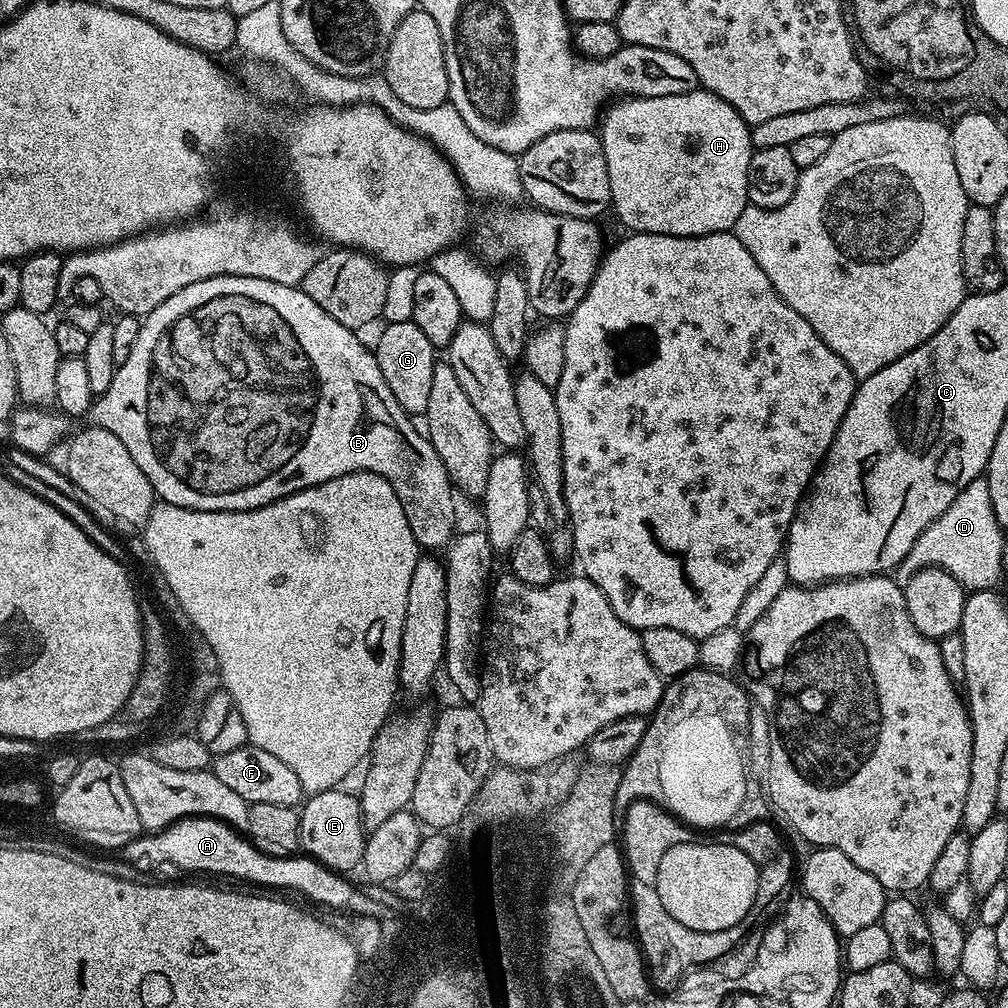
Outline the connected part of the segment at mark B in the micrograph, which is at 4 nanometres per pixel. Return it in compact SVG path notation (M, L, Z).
M219 276L218 278L206 278L206 282L194 282L194 286L186 286L186 290L178 290L178 294L173 294L170 298L166 298L166 302L162 302L162 306L158 306L150 313L149 316L143 317L140 325L140 333L138 334L138 342L134 342L134 346L130 350L130 358L126 358L126 362L122 362L117 367L114 374L114 382L110 382L110 386L104 392L103 396L99 397L93 403L90 413L95 427L105 428L110 430L110 434L114 434L122 441L122 446L126 446L126 450L130 450L130 458L134 458L134 462L138 466L138 470L142 470L142 474L146 474L146 478L150 482L153 493L163 503L173 504L174 506L182 506L189 508L192 512L249 512L255 508L261 508L267 504L272 504L276 500L282 499L283 496L293 496L296 492L301 492L307 488L313 488L319 484L330 482L334 478L342 478L346 474L354 474L355 472L373 472L379 476L384 476L386 482L390 482L390 486L394 486L394 494L398 494L398 498L402 502L404 512L408 516L410 522L410 530L414 534L416 543L424 550L436 550L432 548L440 548L443 544L448 544L448 549L442 555L442 563L444 565L444 573L446 574L446 642L444 643L444 662L442 665L443 675L448 675L450 683L456 687L456 692L461 701L476 702L480 699L480 673L482 668L482 645L486 640L486 605L490 600L490 577L492 572L492 559L494 553L487 534L483 530L476 532L464 532L461 536L456 536L452 540L452 531L456 528L456 500L452 497L454 493L454 485L452 479L448 477L446 466L442 462L442 458L438 458L438 450L434 450L434 446L428 440L427 435L423 431L420 432L415 428L413 417L402 410L402 406L398 406L398 398L394 398L394 394L390 394L390 386L386 386L386 378L382 378L382 370L378 370L378 362L376 361L376 353L371 347L368 348L359 340L357 333L353 329L342 326L342 322L334 322L334 318L330 318L330 314L326 314L326 310L322 310L322 306L318 306L318 302L314 302L314 298L310 298L299 286L290 284L279 284L278 282L266 282L262 278L246 278L245 276Z

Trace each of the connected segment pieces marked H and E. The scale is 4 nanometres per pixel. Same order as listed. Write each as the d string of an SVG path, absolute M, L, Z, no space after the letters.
M697 86L693 92L666 94L662 98L617 99L603 113L598 135L610 174L611 211L616 211L617 218L632 232L667 236L730 232L735 229L738 214L749 205L748 171L754 151L752 130L738 110L734 110L730 102L718 98L716 92Z
M337 786L309 795L303 801L302 811L300 812L300 834L304 841L302 844L303 851L317 860L319 864L324 864L327 868L332 869L337 874L348 874L351 868L359 869L364 858L364 846L366 839L366 829L364 819L360 813L360 801L355 795L343 792L343 787Z

